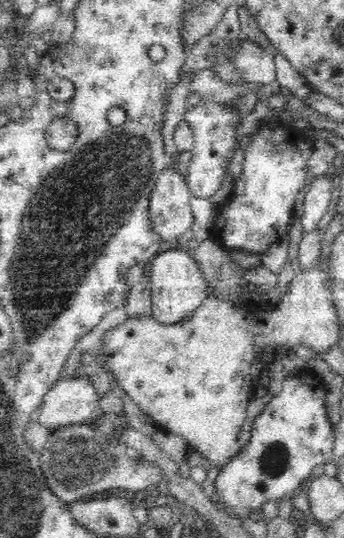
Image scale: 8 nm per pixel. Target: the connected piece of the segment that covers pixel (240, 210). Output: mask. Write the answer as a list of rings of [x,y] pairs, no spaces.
[[[268,113],[257,123],[251,137],[249,147],[245,151],[242,173],[236,178],[234,194],[227,201],[216,205],[212,238],[229,251],[239,250],[262,255],[271,245],[280,243],[286,236],[291,219],[295,216],[296,197],[307,179],[307,163],[314,148],[314,141],[302,129],[291,124],[274,123],[274,115]]]

